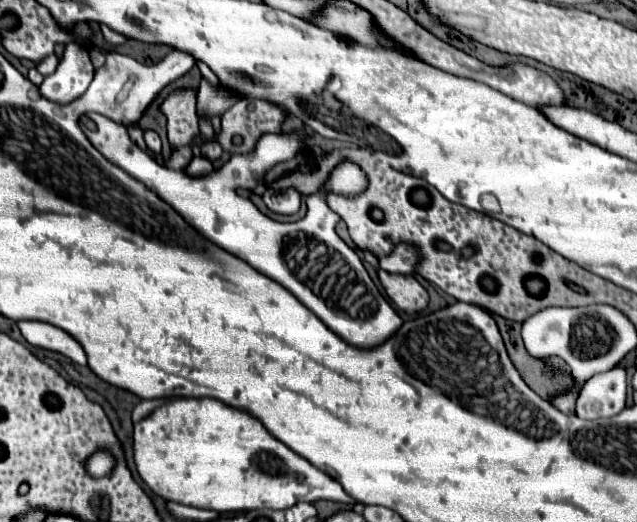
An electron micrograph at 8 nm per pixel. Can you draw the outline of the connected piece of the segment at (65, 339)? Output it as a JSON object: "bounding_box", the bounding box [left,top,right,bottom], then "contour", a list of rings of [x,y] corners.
{"bounding_box":[19,321,87,365],"contour":[[[19,321],[19,329],[29,345],[61,353],[77,365],[87,365],[83,347],[59,327],[53,327],[49,323],[39,323],[39,321]]]}

